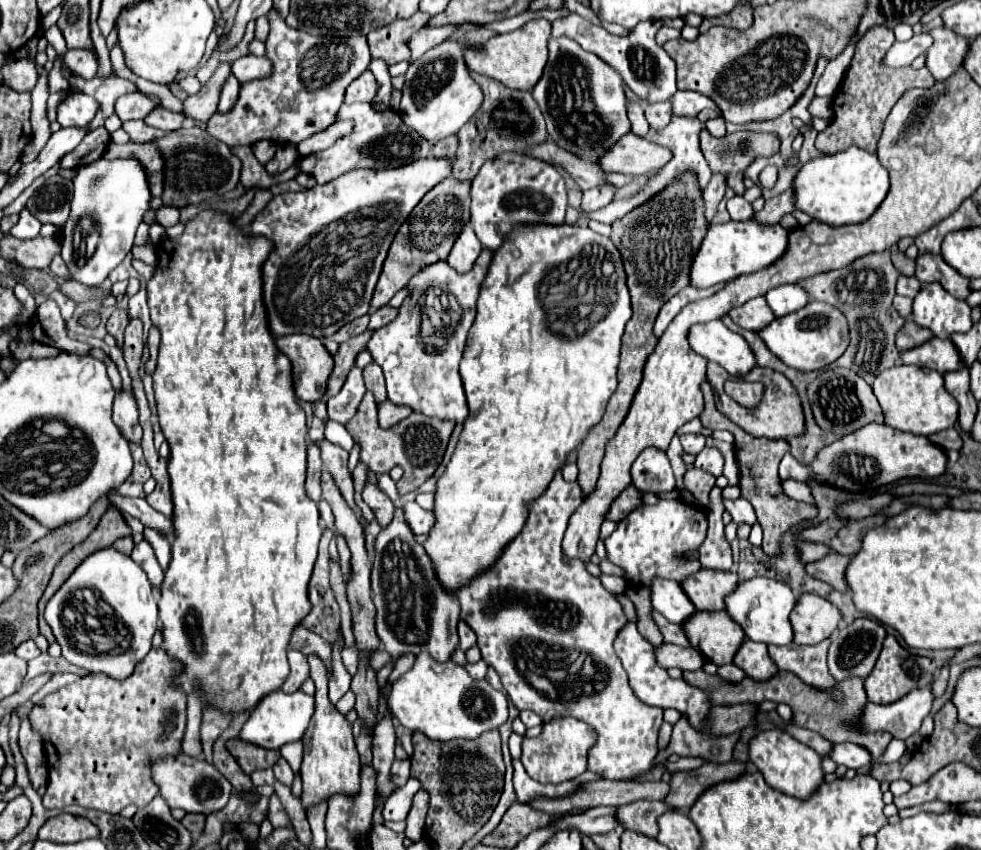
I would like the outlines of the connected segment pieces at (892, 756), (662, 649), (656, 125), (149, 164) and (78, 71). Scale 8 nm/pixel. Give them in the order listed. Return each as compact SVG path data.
M893 738L891 740L891 744L887 746L887 750L885 750L885 756L881 758L881 760L875 760L875 762L895 762L895 760L899 760L903 754L905 754L905 750L907 750L907 746L905 746L905 740L897 740L897 738Z
M663 642L655 646L655 658L663 668L679 668L679 670L699 670L705 662L703 654L695 648L683 648L675 644Z
M659 102L659 104L647 104L645 108L645 118L653 130L659 130L669 124L671 120L671 104L669 102Z
M113 142L103 156L105 158L139 158L139 162L143 162L143 168L147 170L147 182L151 186L151 194L161 196L161 192L163 192L163 160L155 146L133 144L133 142L127 142L127 144Z
M75 48L69 50L65 54L65 64L73 70L75 76L79 78L93 78L97 72L97 56L93 50L85 50L85 48Z

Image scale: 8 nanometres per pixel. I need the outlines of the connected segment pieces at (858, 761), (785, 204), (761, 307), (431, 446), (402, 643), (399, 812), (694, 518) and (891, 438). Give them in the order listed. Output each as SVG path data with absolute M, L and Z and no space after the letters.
M853 742L835 744L833 746L833 752L831 752L831 758L837 764L845 764L847 768L855 768L855 770L873 762L871 752L869 750L863 750L863 746L855 746Z
M785 190L781 196L775 196L771 200L765 202L763 210L755 212L755 222L763 222L763 224L777 224L785 214L793 212L795 206L793 206L793 190Z
M763 296L753 298L753 300L745 302L743 306L733 308L733 310L729 312L729 316L731 316L731 320L733 320L735 324L739 324L741 328L745 328L745 330L755 330L755 332L763 330L763 326L769 326L769 324L775 320L773 310L769 310L767 300L765 300Z
M371 392L365 394L357 414L351 418L351 422L347 422L349 434L361 442L361 460L375 474L389 472L393 466L403 468L403 476L397 482L397 492L401 496L417 490L425 480L429 480L433 476L433 472L437 470L437 466L443 460L443 454L445 454L453 428L455 428L453 422L439 420L439 418L427 418L423 414L413 412L409 418L401 420L393 428L383 430L377 424L377 404L375 404L375 398Z
M397 508L393 522L379 532L371 568L373 604L377 608L377 634L385 650L399 658L405 652L429 652L435 660L449 660L457 648L459 602L449 590L443 590L435 566L423 546L415 540L403 510Z
M410 777L405 786L398 787L386 800L383 817L386 821L405 820L412 805L414 795L421 789L417 778Z
M659 500L657 504L637 506L625 520L617 524L617 530L605 540L607 560L625 572L625 580L631 586L649 588L653 578L669 578L683 582L691 574L701 570L701 564L691 552L695 552L707 538L707 510L691 506L683 500Z
M871 424L823 448L811 466L799 464L787 452L779 462L779 478L781 480L795 478L801 482L807 482L809 478L819 478L827 484L835 484L851 492L861 492L863 486L879 488L899 478L937 478L945 472L945 468L947 468L945 450L939 450L939 446L929 442L927 436L913 436L909 432L895 430L887 424Z

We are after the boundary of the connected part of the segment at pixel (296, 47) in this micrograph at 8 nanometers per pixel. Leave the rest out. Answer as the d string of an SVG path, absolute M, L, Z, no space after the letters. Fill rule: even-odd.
M273 10L269 12L271 32L265 42L265 56L273 62L273 70L267 78L241 84L239 100L227 114L213 114L207 122L207 132L217 140L233 146L249 146L259 140L291 142L301 140L329 128L335 122L335 114L343 104L345 88L369 68L371 54L365 36L347 38L347 46L333 46L319 36L303 34L289 28L285 20ZM339 48L347 48L349 56L343 58ZM311 50L311 56L305 56Z

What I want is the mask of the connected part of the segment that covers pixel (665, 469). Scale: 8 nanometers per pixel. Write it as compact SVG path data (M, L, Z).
M647 448L631 466L633 486L639 492L671 492L675 488L675 476L667 458L667 452Z

